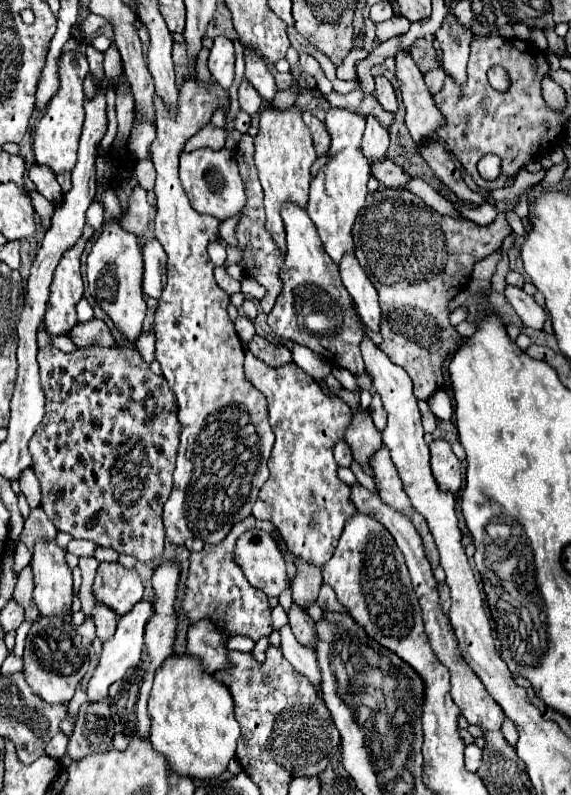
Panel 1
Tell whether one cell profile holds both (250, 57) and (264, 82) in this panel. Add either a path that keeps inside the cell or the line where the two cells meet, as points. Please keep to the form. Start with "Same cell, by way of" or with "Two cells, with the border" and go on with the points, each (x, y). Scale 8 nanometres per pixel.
Same cell, by way of (256, 80)

